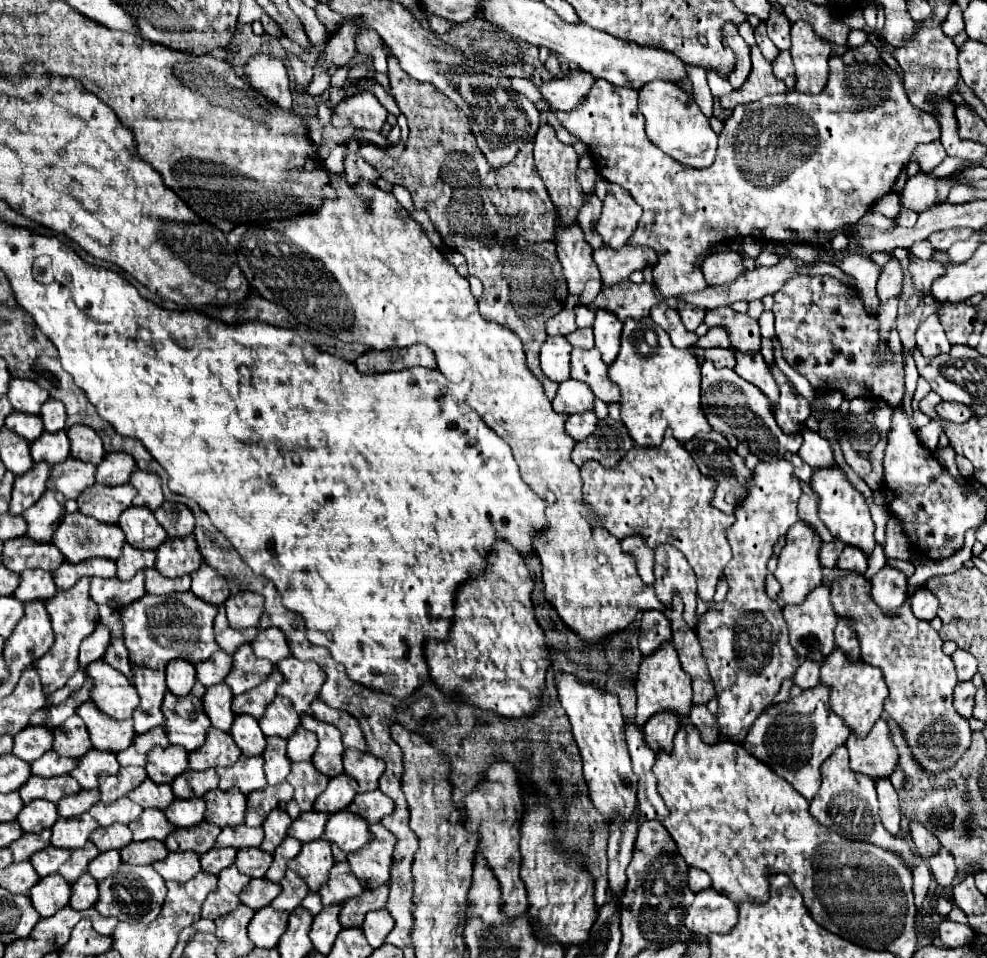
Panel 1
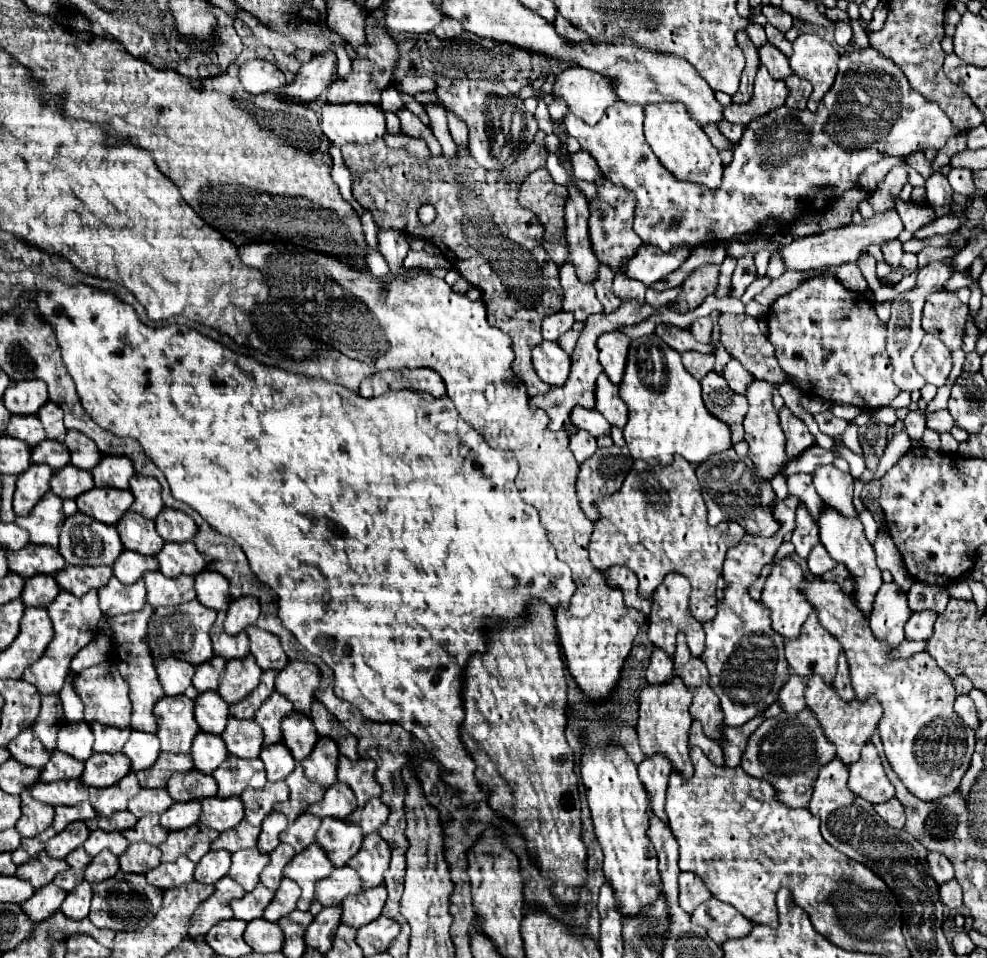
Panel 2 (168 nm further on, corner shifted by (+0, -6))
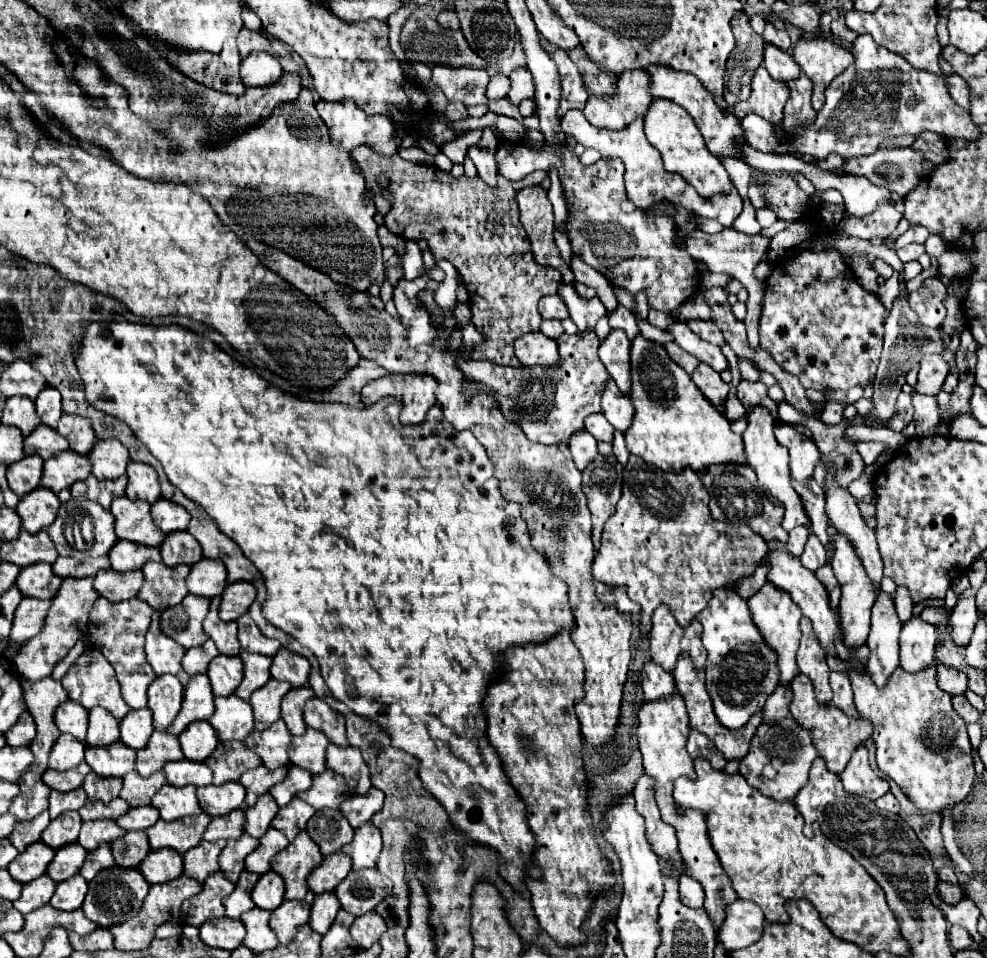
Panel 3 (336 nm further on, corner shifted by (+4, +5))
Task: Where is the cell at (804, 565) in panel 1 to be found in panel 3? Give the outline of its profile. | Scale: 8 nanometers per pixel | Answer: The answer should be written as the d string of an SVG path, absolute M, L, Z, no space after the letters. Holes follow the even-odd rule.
M765 584L755 596L749 598L749 610L753 624L759 628L759 632L763 632L763 640L767 640L767 646L773 648L775 654L779 654L779 684L789 686L791 680L799 674L799 668L795 664L795 654L801 638L799 606L795 606L795 602L791 602L791 598L785 592L777 590L773 584Z

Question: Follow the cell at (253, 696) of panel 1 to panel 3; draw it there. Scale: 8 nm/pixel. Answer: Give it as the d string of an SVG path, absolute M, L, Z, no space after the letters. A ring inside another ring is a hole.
M239 652L239 658L245 664L245 678L239 684L239 688L235 690L235 694L243 700L249 700L249 696L261 688L263 684L267 684L267 680L271 678L269 674L269 666L271 666L271 658L269 656L259 656L259 654L251 654L251 652Z

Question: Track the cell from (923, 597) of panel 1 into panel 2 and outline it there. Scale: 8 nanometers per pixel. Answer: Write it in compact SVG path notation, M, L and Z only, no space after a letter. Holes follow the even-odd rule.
M917 611L911 615L911 619L905 625L905 639L909 641L921 641L929 639L933 635L933 623L937 619L935 611Z

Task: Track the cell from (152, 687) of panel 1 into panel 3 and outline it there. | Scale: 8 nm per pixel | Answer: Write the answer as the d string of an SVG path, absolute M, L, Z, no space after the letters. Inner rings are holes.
M97 598L91 612L89 612L89 642L95 648L103 648L103 656L111 662L117 672L121 694L131 708L145 708L147 706L147 686L155 680L155 672L147 664L143 646L145 634L151 622L153 608L141 600L123 600L123 602L109 602Z

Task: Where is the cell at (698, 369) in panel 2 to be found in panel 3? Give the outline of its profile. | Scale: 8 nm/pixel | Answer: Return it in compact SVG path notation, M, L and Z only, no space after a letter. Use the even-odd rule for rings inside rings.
M675 342L665 344L665 348L667 348L667 354L671 356L671 360L675 360L675 364L679 364L687 374L691 374L699 366L699 360L695 356L691 356L691 354L683 352Z

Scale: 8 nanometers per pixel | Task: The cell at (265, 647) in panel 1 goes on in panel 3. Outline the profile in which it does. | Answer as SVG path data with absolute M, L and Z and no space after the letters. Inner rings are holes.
M243 614L237 620L237 624L239 624L239 644L243 650L263 654L263 656L275 656L275 652L281 648L277 640L271 640L261 634L261 630L255 626L249 614Z

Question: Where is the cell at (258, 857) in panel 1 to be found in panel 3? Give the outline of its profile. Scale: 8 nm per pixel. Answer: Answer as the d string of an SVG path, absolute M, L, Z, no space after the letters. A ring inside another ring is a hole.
M243 834L239 840L227 840L227 846L223 848L223 852L219 854L219 866L221 872L227 876L227 880L235 882L239 878L239 874L245 868L245 856L249 852L253 852L257 848L257 840Z

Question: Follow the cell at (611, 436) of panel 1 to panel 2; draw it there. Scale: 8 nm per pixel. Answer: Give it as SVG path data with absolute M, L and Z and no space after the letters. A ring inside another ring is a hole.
M617 445L597 449L595 455L587 459L587 463L579 465L577 497L583 513L591 521L599 519L593 501L601 495L617 491L631 467L633 459L629 457L627 447L617 447Z

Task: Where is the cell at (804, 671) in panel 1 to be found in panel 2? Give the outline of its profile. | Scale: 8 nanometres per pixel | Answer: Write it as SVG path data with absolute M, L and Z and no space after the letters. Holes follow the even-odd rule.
M791 675L789 681L783 685L781 693L779 693L779 703L787 713L799 713L807 707L807 703L803 703L803 691L805 691L805 683L799 675Z

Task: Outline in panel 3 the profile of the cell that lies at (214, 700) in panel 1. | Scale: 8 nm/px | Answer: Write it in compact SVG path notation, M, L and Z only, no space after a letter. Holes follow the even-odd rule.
M193 676L183 690L185 692L183 692L183 704L179 716L171 722L171 728L167 728L167 732L175 736L179 736L179 732L183 732L183 728L187 728L187 724L195 720L209 720L209 716L215 710L213 706L215 696L211 692L211 684L207 676Z

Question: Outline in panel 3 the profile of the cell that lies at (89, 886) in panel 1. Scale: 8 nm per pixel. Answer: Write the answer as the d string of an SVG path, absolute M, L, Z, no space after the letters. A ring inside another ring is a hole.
M75 874L63 882L57 884L57 890L51 898L51 906L57 910L77 910L83 904L83 898L87 894L87 882L81 874Z

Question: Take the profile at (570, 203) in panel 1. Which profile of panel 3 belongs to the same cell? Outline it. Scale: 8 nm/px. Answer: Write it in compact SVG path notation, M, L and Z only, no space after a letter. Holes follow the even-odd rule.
M529 186L517 194L520 222L531 242L531 252L541 266L551 266L561 272L565 284L573 284L569 266L563 262L559 248L553 240L553 208L547 198L547 190L541 186Z

